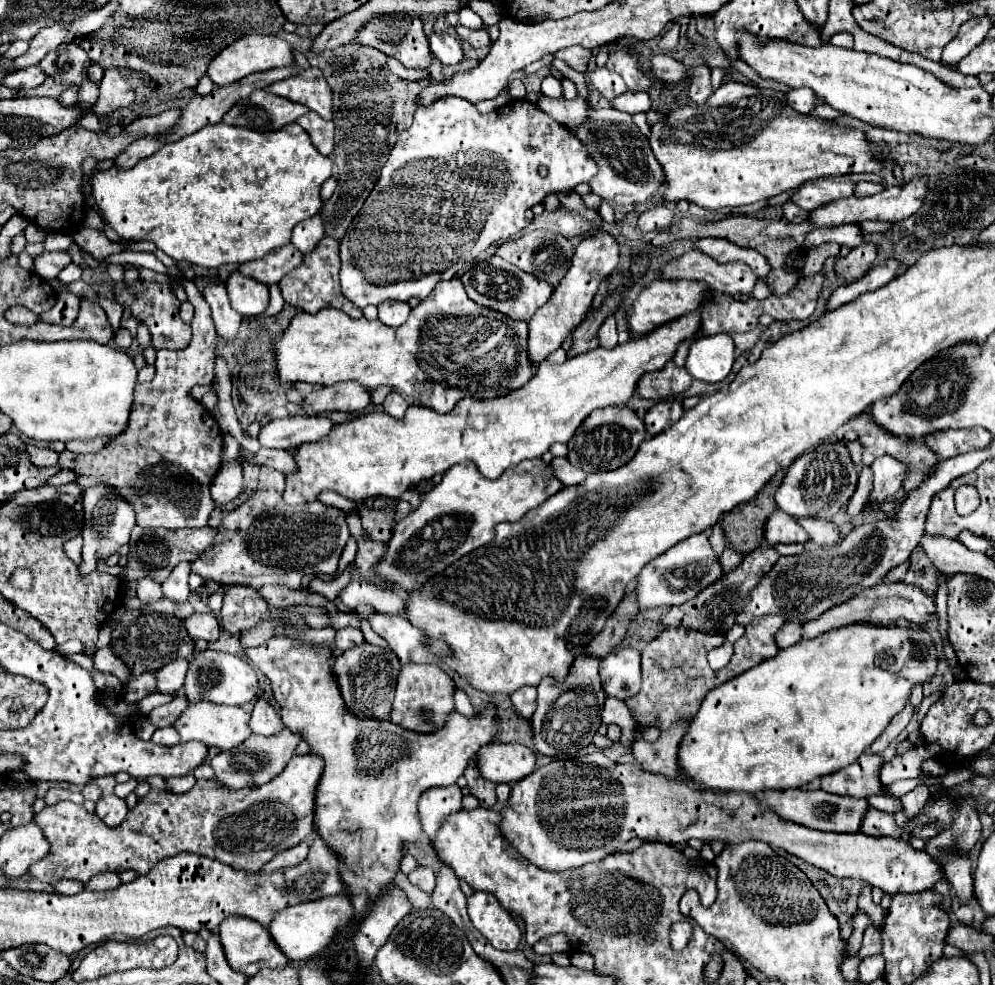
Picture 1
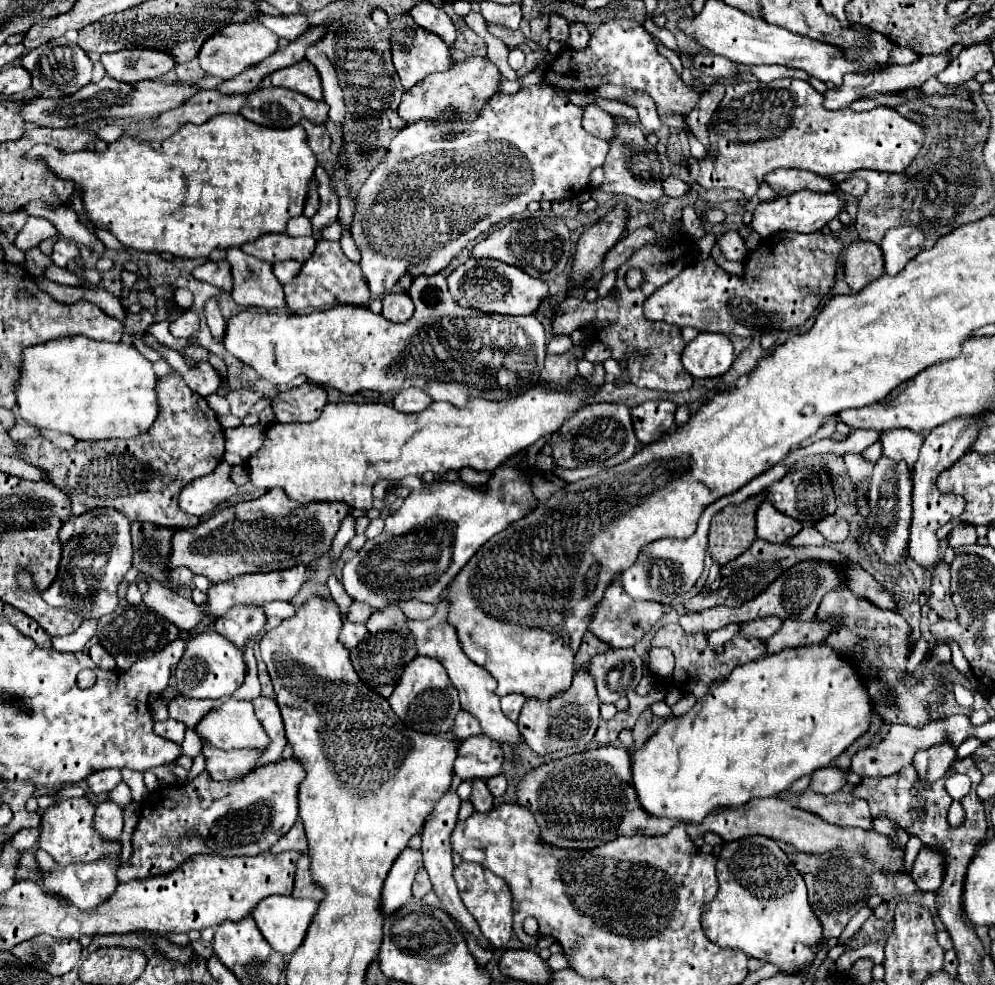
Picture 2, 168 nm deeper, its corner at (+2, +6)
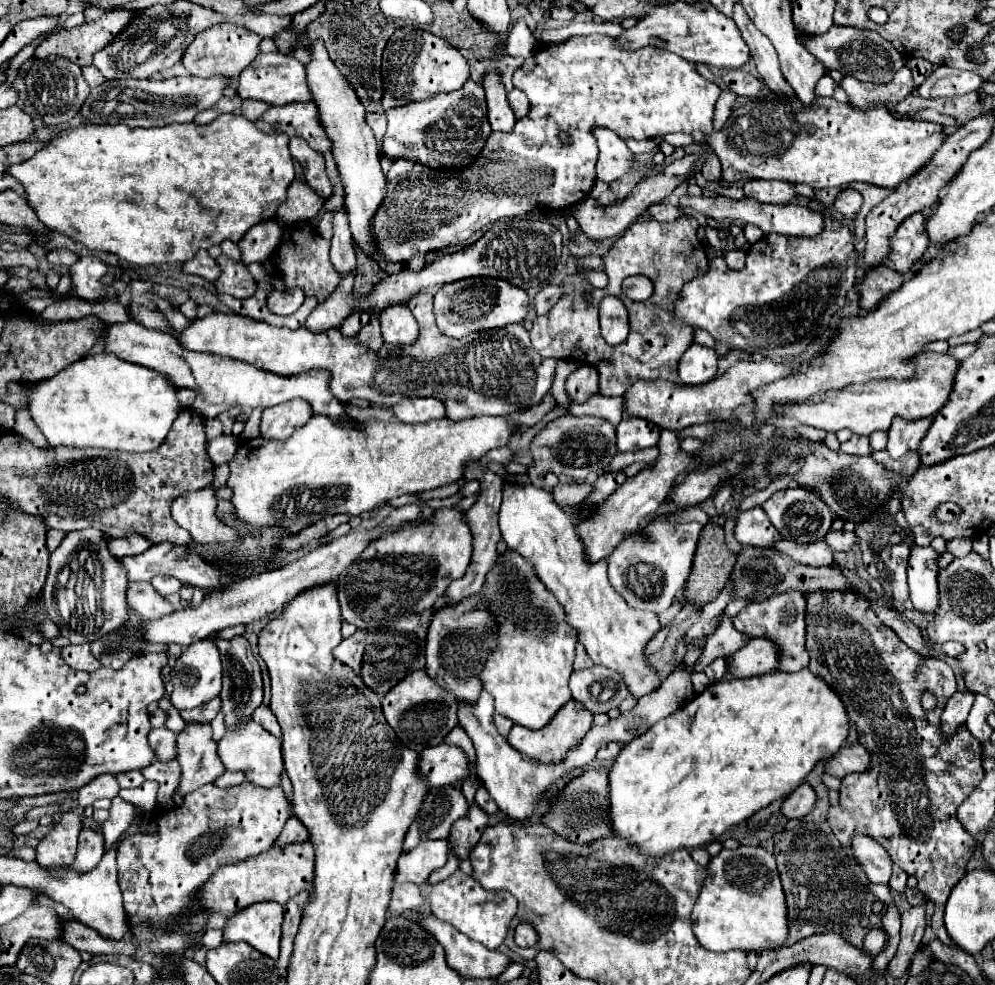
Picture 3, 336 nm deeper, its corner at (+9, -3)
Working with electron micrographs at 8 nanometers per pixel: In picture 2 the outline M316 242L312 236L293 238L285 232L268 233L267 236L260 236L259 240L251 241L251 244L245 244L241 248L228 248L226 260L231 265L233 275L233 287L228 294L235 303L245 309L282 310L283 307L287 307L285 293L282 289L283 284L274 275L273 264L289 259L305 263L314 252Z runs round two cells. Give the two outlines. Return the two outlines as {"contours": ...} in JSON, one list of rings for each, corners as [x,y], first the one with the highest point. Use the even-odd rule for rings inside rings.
{"contours":[[[[285,232],[268,233],[267,236],[260,236],[259,240],[251,241],[251,244],[245,244],[241,248],[244,254],[258,257],[269,264],[289,259],[303,264],[314,252],[316,242],[312,236],[293,238]]],[[[228,248],[226,260],[231,265],[233,287],[228,294],[245,309],[280,311],[286,306],[283,284],[273,272],[273,264],[244,254],[242,248]]]]}

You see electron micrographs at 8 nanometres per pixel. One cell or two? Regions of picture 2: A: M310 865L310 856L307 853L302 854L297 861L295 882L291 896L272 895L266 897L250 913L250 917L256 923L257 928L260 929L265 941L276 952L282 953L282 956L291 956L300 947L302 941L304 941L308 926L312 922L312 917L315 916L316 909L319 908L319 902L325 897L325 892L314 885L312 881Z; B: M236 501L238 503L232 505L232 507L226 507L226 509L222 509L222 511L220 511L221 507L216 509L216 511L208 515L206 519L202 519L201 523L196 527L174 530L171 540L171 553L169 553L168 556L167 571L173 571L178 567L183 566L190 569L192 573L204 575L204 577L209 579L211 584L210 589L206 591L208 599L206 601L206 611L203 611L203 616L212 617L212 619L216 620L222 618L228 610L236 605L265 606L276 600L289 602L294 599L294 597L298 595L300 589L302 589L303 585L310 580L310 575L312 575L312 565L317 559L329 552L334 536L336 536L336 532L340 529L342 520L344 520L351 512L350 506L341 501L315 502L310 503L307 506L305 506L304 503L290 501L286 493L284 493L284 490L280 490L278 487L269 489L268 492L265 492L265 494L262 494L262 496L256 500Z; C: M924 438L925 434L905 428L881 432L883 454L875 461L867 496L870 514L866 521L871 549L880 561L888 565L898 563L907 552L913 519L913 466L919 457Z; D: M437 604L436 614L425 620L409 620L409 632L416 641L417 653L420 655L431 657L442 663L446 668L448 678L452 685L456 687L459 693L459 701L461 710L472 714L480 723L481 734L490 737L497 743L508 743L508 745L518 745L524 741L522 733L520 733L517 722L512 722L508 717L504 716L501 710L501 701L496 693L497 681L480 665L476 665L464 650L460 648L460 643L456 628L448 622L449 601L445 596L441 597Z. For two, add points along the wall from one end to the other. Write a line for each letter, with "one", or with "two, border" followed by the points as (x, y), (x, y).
A: two, border (291, 896), (311, 898), (318, 902)
B: two, border (311, 566), (300, 563), (287, 568), (265, 572), (245, 572), (228, 580), (211, 584)
C: two, border (883, 454), (893, 460), (903, 460), (912, 468)
D: one

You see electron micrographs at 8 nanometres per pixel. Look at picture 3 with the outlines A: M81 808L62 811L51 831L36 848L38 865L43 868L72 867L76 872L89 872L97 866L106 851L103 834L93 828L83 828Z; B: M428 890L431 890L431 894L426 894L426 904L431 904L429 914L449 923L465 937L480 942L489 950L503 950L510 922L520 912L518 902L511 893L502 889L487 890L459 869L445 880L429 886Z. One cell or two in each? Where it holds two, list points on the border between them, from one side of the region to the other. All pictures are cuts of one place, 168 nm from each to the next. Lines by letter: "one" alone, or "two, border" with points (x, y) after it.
A: two, border (83, 828), (77, 836), (77, 849), (72, 866)
B: one

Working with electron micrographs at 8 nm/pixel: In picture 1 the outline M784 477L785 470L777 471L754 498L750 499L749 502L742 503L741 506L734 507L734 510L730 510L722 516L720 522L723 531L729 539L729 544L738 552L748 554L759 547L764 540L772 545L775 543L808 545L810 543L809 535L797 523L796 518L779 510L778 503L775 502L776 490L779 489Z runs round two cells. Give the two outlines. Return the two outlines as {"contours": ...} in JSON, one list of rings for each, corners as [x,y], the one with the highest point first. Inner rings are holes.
{"contours":[[[[785,470],[777,471],[754,498],[722,516],[720,522],[723,531],[729,539],[729,544],[738,552],[748,554],[765,540],[766,522],[779,510],[775,493],[784,477]]],[[[782,510],[776,511],[768,518],[764,530],[765,540],[775,545],[781,544],[805,544],[810,543],[810,537],[796,521],[796,518]]]]}

